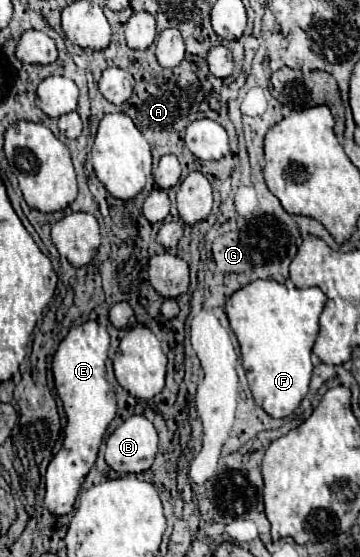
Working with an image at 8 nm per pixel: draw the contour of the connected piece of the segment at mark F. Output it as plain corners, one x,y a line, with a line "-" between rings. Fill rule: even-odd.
254,280
226,302
226,316
240,344
252,396
272,418
288,418
308,392
314,368
312,346
324,304
326,294
320,288
298,290
276,280

